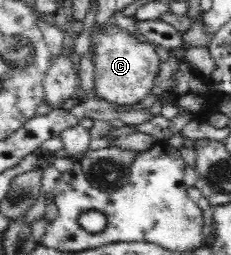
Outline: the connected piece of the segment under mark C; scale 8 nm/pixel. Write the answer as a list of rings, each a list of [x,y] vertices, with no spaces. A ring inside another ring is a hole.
[[[107,25],[105,29],[94,26],[92,41],[95,43],[93,60],[97,97],[117,105],[142,102],[144,97],[148,97],[160,63],[160,56],[156,54],[154,47],[148,43],[138,42],[129,31],[121,30],[116,25]]]

